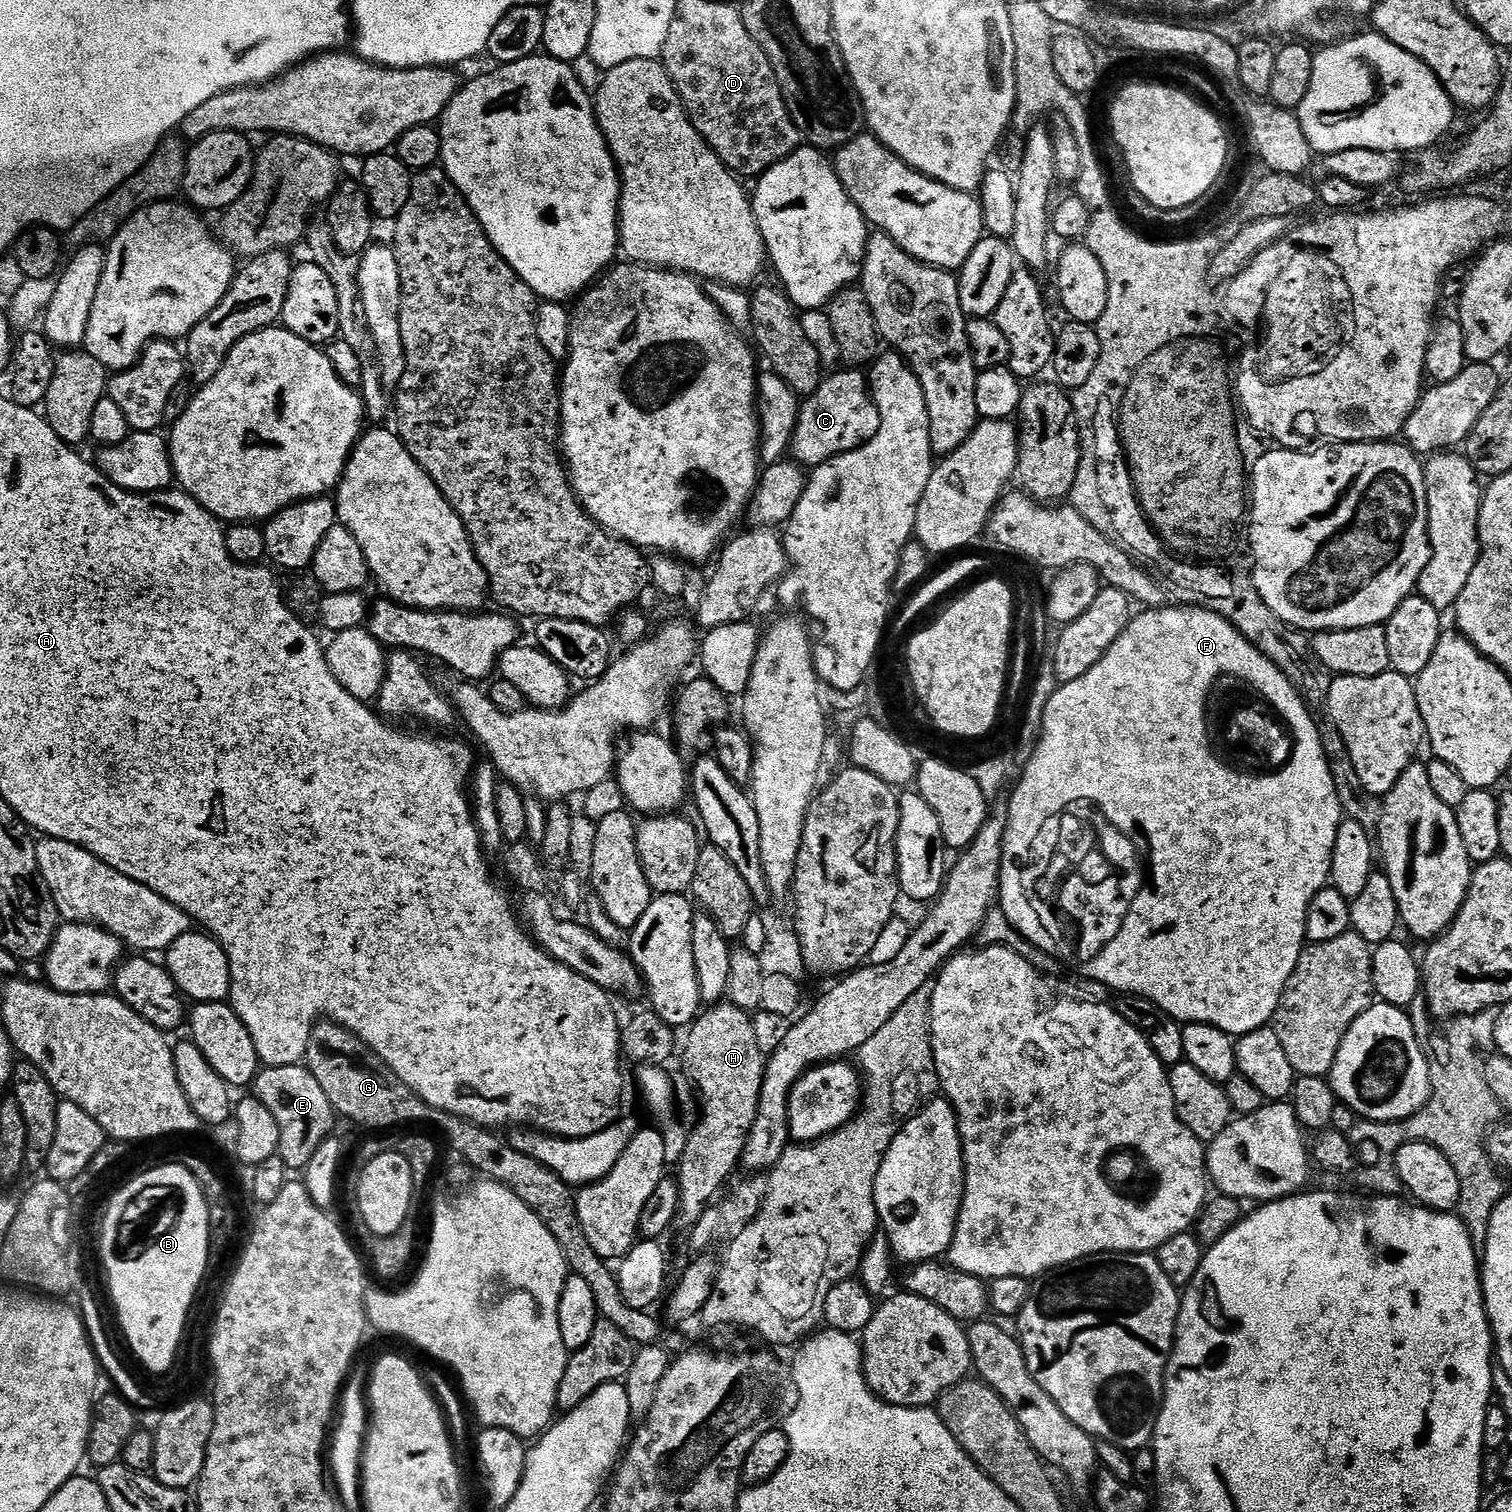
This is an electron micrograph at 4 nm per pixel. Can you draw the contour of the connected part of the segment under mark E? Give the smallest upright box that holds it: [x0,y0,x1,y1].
[254,1063,338,1170]

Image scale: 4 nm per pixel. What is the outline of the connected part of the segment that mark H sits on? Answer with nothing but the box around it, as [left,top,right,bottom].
[674,1004,767,1230]

